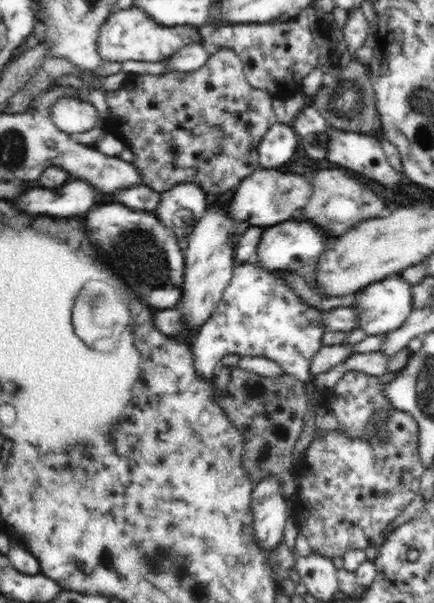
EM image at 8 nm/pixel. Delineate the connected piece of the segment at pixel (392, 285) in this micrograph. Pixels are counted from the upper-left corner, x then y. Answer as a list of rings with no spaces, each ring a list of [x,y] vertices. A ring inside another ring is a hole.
[[[399,274],[363,287],[357,292],[356,305],[354,305],[354,310],[358,310],[356,328],[363,329],[367,336],[387,334],[398,329],[414,309],[411,287],[412,285]]]

